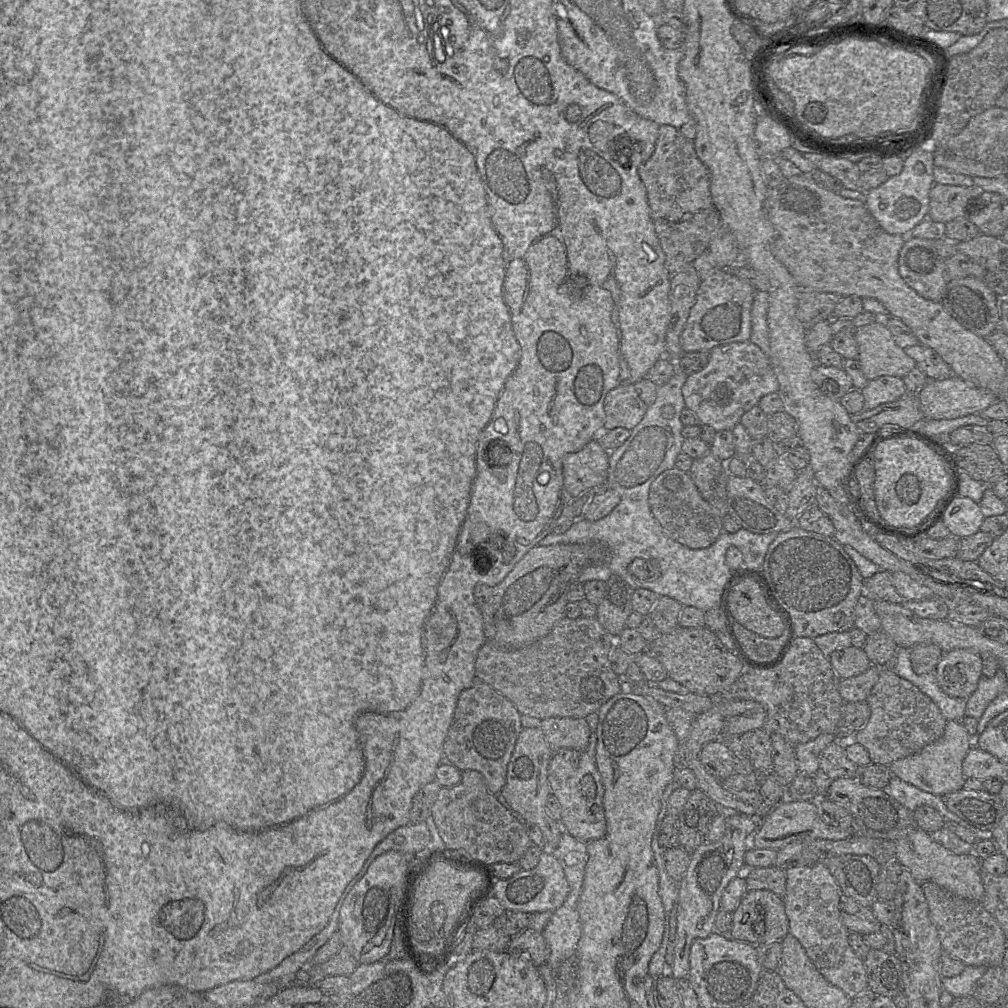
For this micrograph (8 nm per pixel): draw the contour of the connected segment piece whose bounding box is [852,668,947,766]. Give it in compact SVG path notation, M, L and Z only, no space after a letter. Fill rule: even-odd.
M882 668L877 683L866 699L871 713L861 729L852 735L852 740L868 752L871 763L888 766L892 762L919 752L939 739L946 720L935 703L910 681L899 677L889 668Z

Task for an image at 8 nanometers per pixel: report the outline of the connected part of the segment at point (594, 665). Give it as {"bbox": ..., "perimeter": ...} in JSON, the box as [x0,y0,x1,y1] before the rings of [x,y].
{"bbox":[475,616,623,720],"perimeter":[[[566,616],[555,624],[548,635],[520,649],[501,648],[486,642],[479,649],[475,661],[475,676],[507,698],[521,715],[540,720],[550,717],[586,718],[622,691],[623,677],[615,674],[609,661],[609,652],[614,645],[617,645],[616,638],[604,629],[596,617],[571,619]]]}

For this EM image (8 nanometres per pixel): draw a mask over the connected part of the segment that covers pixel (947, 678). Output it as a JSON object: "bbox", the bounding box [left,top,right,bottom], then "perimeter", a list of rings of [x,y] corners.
{"bbox":[935,649,981,698],"perimeter":[[[966,649],[944,653],[935,668],[941,690],[956,698],[969,698],[977,689],[981,676],[981,656]]]}

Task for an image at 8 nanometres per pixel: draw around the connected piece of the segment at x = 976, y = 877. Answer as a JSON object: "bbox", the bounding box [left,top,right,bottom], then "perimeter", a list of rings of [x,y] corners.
{"bbox":[895,827,984,900],"perimeter":[[[918,827],[907,831],[905,836],[895,841],[895,845],[895,858],[917,882],[931,881],[959,897],[982,900],[984,887],[981,881],[981,859],[973,851],[968,854],[955,854]]]}

